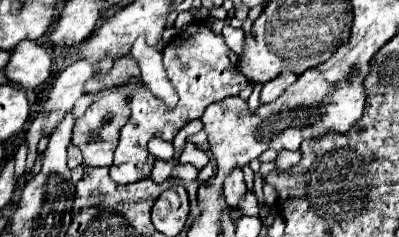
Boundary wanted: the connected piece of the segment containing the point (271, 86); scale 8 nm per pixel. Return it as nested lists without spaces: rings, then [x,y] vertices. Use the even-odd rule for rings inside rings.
[[[284,70],[284,72],[280,72],[274,80],[270,80],[270,82],[266,82],[264,84],[264,88],[262,88],[262,94],[260,94],[260,100],[262,100],[262,104],[268,104],[268,102],[274,102],[290,84],[294,84],[296,82],[296,74],[294,72],[290,72],[290,70]]]

